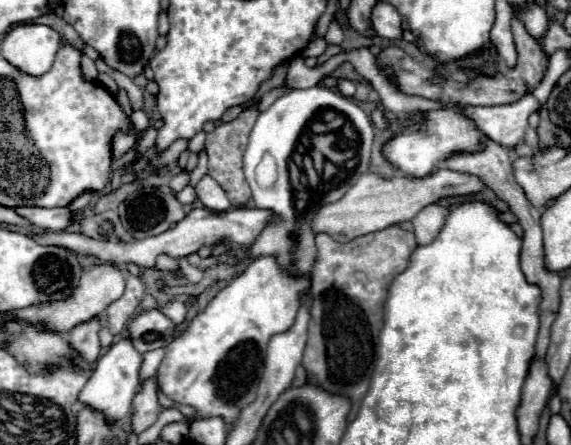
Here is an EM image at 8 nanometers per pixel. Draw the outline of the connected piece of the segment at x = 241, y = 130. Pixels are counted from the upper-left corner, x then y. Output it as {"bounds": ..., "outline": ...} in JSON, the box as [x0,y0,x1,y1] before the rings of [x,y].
{"bounds":[205,114,253,206],"outline":[[[243,114],[245,118],[235,118],[227,124],[219,124],[213,132],[207,134],[207,142],[205,142],[205,150],[209,154],[209,176],[213,180],[217,180],[221,184],[221,188],[227,192],[227,198],[231,200],[233,206],[245,206],[247,200],[251,198],[251,190],[249,184],[243,176],[243,166],[241,166],[241,158],[253,128],[253,118],[247,118],[247,114]]]}

